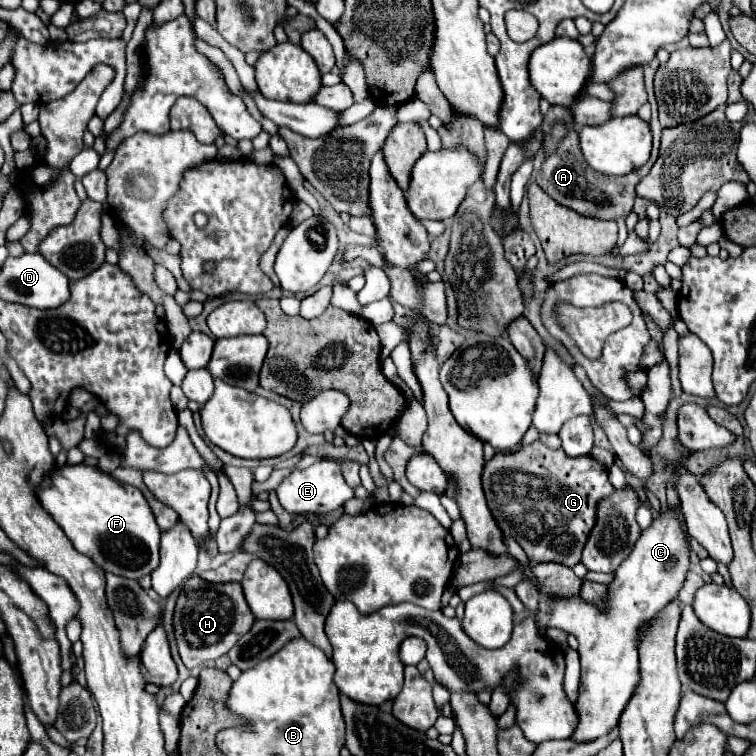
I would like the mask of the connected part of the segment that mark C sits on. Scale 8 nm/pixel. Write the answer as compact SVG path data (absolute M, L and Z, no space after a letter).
M668 505L668 509L662 511L652 525L642 531L632 553L618 567L616 577L610 583L610 597L604 611L582 599L548 603L548 599L540 595L538 623L544 629L564 629L580 643L578 653L582 663L582 679L576 703L580 723L576 727L576 735L572 735L574 741L592 741L608 733L618 723L640 681L636 643L638 627L642 621L654 617L668 603L672 603L686 581L686 573L690 571L690 549L688 535L678 521L676 509L678 505Z

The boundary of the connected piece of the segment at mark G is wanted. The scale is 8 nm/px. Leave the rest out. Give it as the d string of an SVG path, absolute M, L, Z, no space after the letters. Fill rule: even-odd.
M540 441L524 445L516 453L496 453L484 467L482 485L498 527L520 543L534 565L556 561L566 567L580 561L584 539L596 519L596 499L614 491L602 463L590 455L568 457L562 449L550 449ZM516 471L534 477L516 477Z

